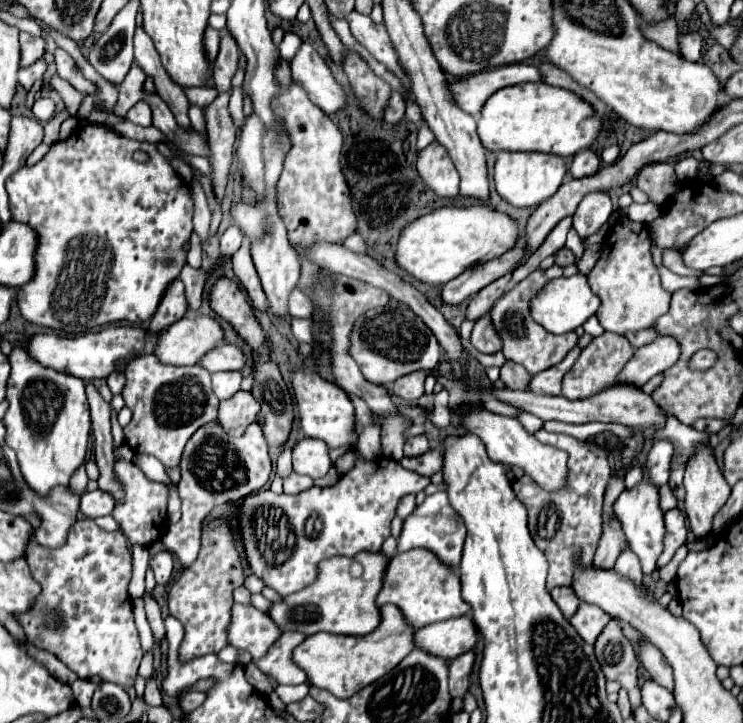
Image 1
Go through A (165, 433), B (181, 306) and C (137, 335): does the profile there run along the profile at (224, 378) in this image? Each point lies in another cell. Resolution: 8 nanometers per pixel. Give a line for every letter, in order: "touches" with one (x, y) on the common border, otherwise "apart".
A: touches (212, 388)
B: apart
C: apart

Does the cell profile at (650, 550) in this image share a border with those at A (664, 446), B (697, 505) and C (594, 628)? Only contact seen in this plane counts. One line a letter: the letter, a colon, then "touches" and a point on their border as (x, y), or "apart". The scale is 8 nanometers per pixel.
A: touches (652, 480)
B: apart
C: apart

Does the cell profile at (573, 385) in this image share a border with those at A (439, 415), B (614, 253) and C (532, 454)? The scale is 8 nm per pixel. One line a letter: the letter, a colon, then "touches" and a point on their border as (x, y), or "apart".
A: apart
B: touches (613, 332)
C: apart

